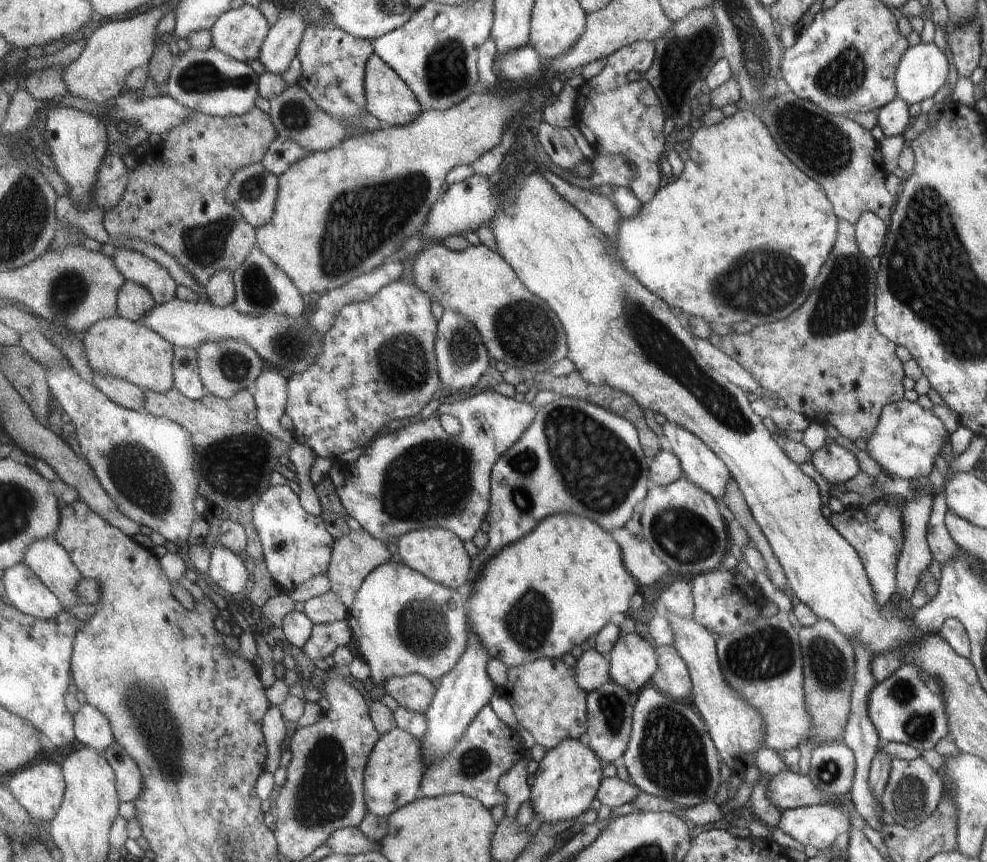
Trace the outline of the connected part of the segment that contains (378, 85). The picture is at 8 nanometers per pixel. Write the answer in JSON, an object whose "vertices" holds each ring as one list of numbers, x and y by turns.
{"vertices":[[378,53,369,58,366,84,370,112,394,127,405,127,413,123,425,111,413,88]]}

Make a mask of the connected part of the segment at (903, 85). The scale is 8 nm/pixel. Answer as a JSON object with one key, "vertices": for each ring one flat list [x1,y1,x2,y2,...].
{"vertices":[[935,43,908,47,897,66,896,99,912,106,932,98,944,86,948,74,946,55]]}

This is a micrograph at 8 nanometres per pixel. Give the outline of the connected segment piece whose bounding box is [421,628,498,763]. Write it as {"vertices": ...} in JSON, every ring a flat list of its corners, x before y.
{"vertices":[[471,628,470,644,460,664,446,675,438,689,435,701,426,714,428,722,427,733,421,738,424,742,426,762,435,757,444,757,451,753,457,744,462,742,472,723,478,718,482,710,491,704,494,693,498,690,494,680,488,674,488,662,492,658,483,640]]}

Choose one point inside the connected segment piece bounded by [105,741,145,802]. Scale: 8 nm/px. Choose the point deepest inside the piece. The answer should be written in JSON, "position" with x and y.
{"position":[131,783]}

